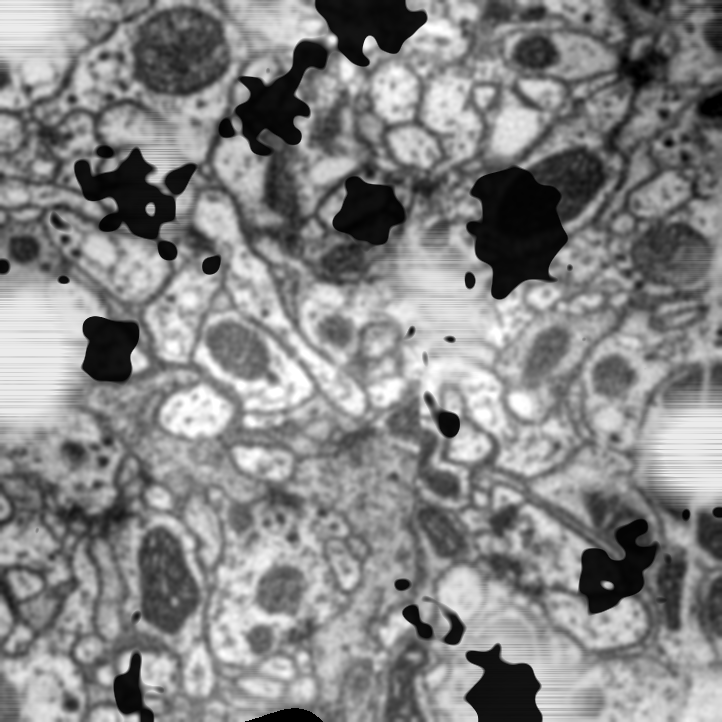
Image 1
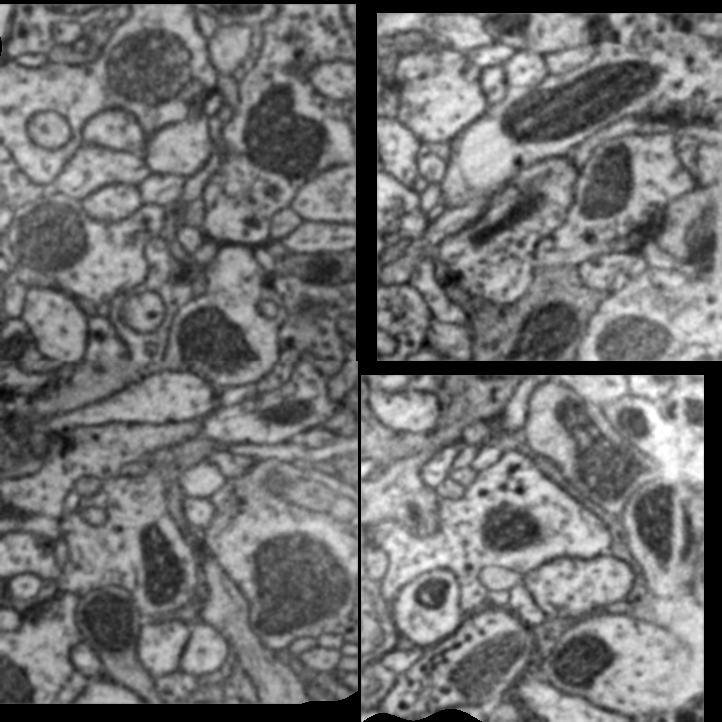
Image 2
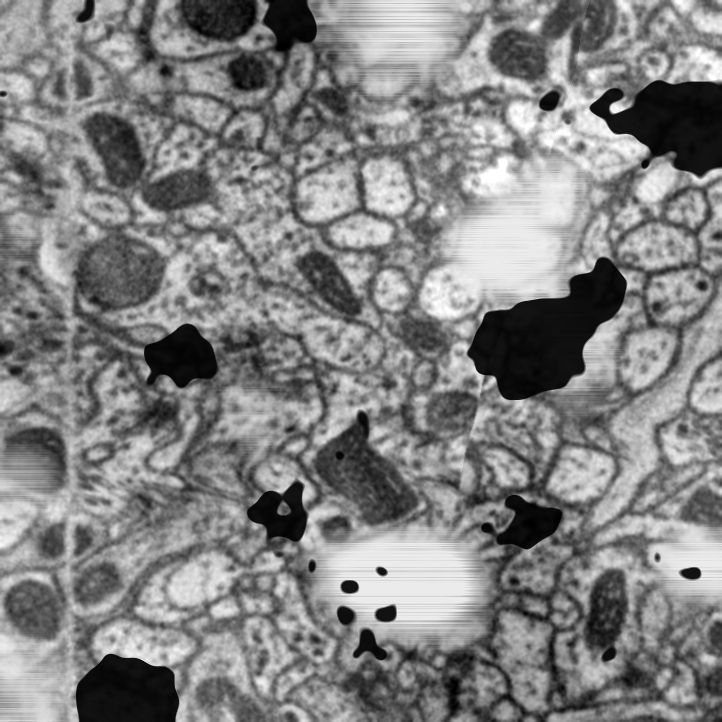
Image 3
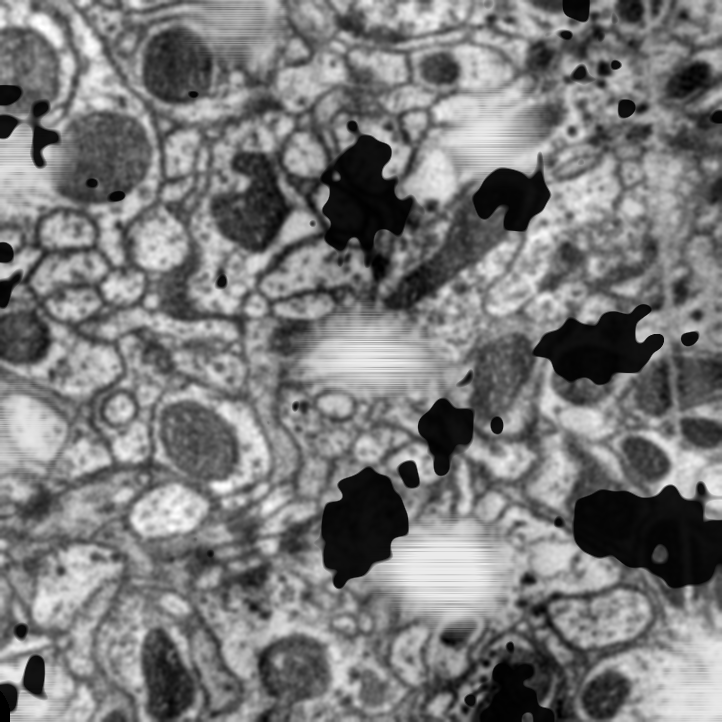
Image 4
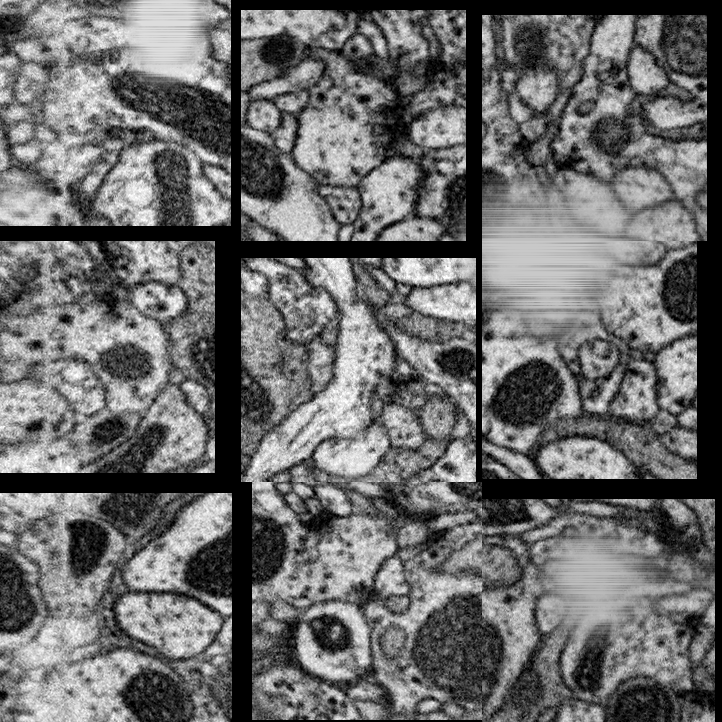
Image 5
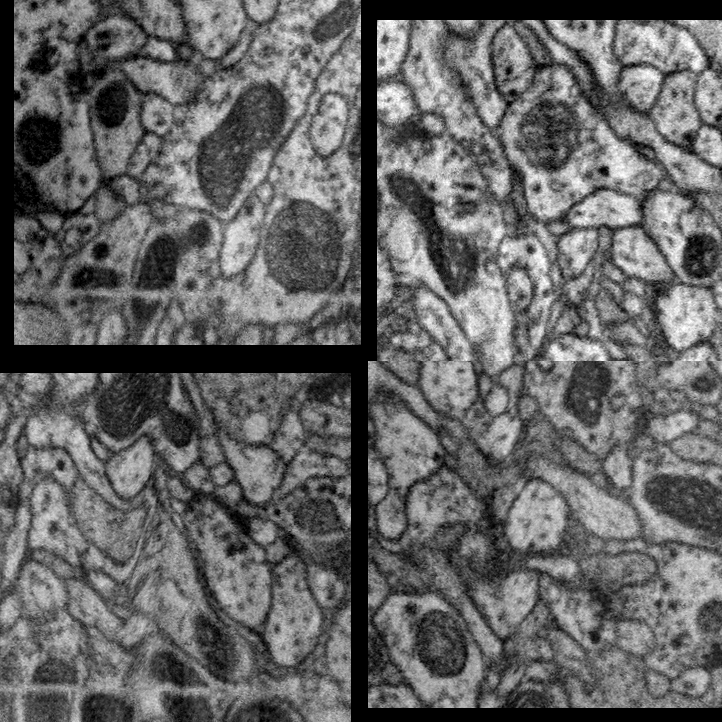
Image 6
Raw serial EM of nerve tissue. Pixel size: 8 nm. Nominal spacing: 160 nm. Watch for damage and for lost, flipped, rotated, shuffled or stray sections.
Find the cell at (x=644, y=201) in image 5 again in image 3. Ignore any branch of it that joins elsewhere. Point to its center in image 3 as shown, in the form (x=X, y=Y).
(x=691, y=209)

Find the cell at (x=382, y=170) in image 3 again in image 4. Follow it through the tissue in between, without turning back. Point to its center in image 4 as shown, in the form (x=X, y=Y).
(x=303, y=154)

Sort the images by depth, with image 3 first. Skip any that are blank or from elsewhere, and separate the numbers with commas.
3, 6, 1, 4, 2, 5

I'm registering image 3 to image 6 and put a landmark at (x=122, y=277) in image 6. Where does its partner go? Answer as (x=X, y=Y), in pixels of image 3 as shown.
(x=86, y=90)

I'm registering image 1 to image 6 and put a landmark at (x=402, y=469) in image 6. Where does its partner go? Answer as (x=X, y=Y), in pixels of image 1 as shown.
(x=163, y=276)

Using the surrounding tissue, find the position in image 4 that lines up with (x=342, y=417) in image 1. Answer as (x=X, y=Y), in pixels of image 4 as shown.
(x=318, y=494)

